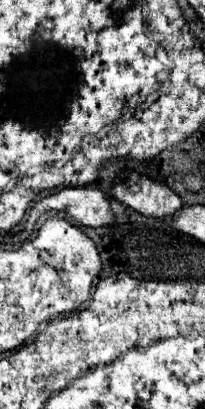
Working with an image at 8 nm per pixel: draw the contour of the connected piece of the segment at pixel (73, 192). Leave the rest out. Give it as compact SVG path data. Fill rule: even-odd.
M62 188L46 198L42 198L30 212L30 222L34 222L40 214L48 212L42 208L58 208L56 212L66 212L72 220L84 224L84 226L92 226L92 228L100 228L100 226L108 226L114 222L110 206L108 206L108 198L104 196L104 192L100 192L98 188Z

